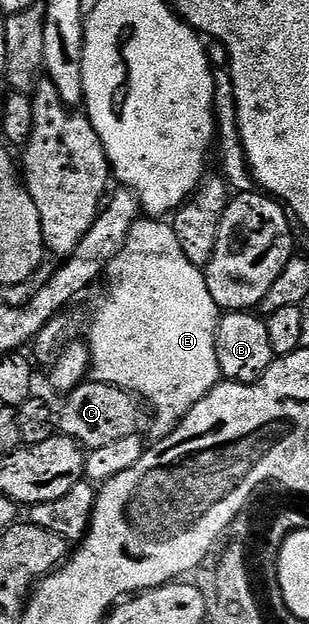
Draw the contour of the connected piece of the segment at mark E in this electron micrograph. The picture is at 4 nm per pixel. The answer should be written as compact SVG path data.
M141 219L134 223L122 251L108 266L107 276L112 277L112 286L92 321L92 334L86 337L91 350L91 376L148 400L164 427L171 426L222 380L216 354L216 328L222 310L210 295L205 270L186 259L178 235L167 220Z

